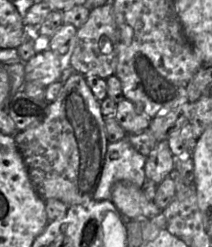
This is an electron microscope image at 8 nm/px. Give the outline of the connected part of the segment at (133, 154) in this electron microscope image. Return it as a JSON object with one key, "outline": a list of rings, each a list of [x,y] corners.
{"outline":[[[127,137],[115,143],[109,142],[101,179],[93,199],[111,200],[112,187],[119,181],[128,181],[142,188],[146,181],[146,160],[144,155],[134,149]]]}

